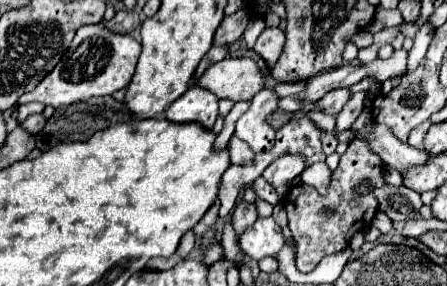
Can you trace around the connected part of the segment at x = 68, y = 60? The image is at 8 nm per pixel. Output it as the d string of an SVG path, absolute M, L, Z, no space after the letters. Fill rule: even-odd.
M83 26L77 30L71 46L63 54L61 62L47 74L33 92L19 98L19 104L41 102L45 106L71 106L79 100L93 96L107 96L121 88L127 88L135 74L135 66L141 54L141 44L127 34L111 34L103 26Z

